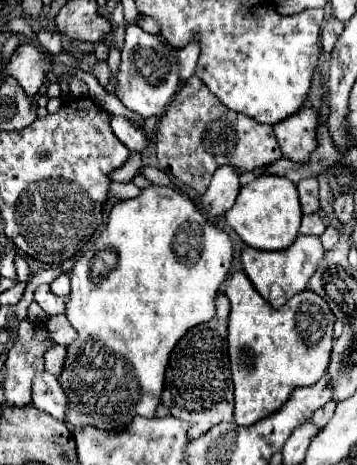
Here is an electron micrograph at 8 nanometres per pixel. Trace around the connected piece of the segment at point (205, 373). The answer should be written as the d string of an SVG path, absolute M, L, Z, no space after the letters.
M220 294L216 300L216 318L192 328L182 342L174 348L170 364L166 370L166 388L162 394L162 404L170 408L170 414L192 424L188 438L200 438L218 422L232 422L234 416L234 388L226 346L230 300Z

